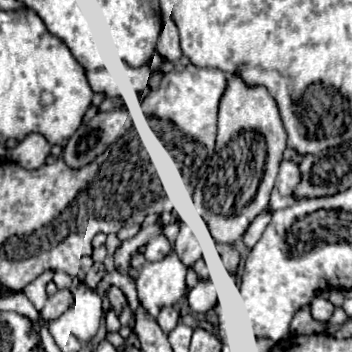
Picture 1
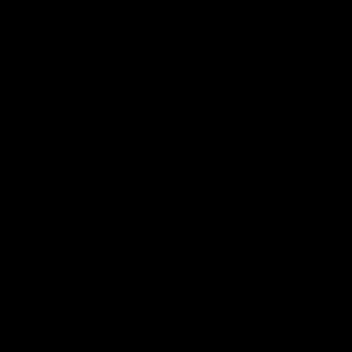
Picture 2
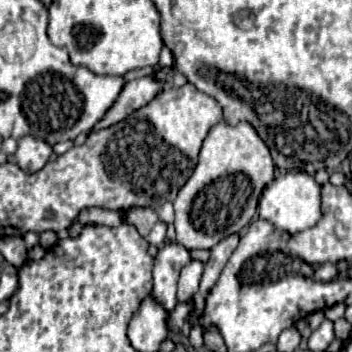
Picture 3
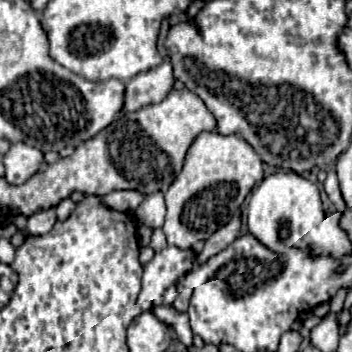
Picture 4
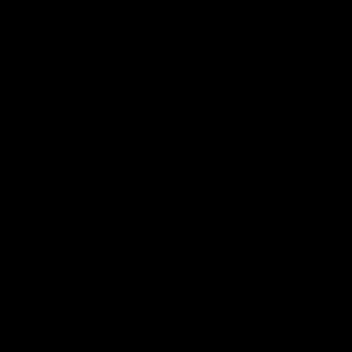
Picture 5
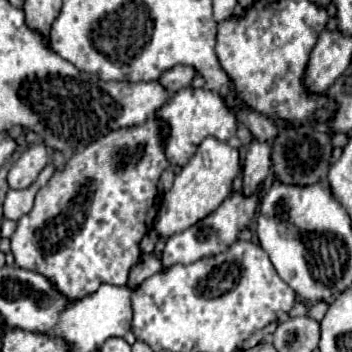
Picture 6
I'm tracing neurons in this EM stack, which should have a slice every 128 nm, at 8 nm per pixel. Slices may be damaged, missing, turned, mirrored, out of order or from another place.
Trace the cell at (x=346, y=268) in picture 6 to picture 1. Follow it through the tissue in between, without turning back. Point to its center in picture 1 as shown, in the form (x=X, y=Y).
(x=290, y=175)

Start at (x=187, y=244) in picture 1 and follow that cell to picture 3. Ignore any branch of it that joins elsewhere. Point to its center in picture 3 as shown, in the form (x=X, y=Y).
(x=188, y=286)

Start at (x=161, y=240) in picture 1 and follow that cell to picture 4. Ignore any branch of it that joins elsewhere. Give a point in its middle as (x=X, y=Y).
(x=169, y=267)

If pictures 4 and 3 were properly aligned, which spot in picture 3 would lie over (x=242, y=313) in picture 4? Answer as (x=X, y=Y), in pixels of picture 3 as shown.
(x=234, y=316)

